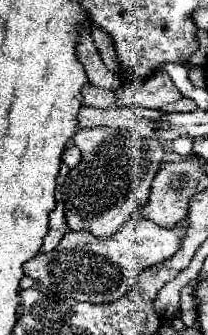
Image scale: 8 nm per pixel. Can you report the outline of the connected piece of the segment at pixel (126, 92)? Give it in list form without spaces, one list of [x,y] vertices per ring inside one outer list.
[[[155,71],[149,79],[137,79],[125,83],[115,93],[115,99],[121,99],[121,105],[136,105],[148,109],[158,109],[181,98],[182,95],[171,77],[161,71]]]

